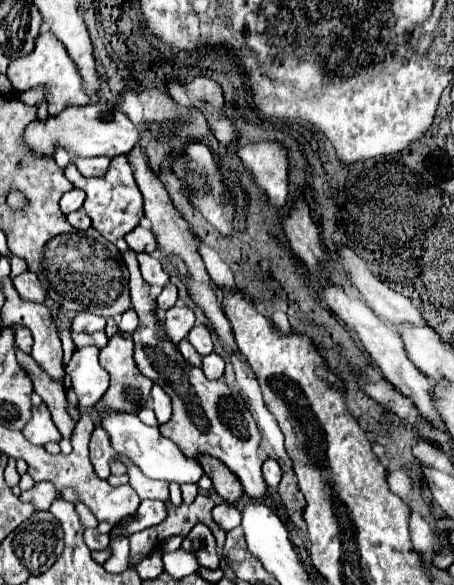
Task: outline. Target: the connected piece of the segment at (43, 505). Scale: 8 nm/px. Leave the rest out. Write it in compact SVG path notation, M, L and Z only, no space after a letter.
M39 481L29 491L23 491L19 497L21 497L21 501L31 501L37 509L49 509L51 503L57 499L57 491L55 491L53 483Z

